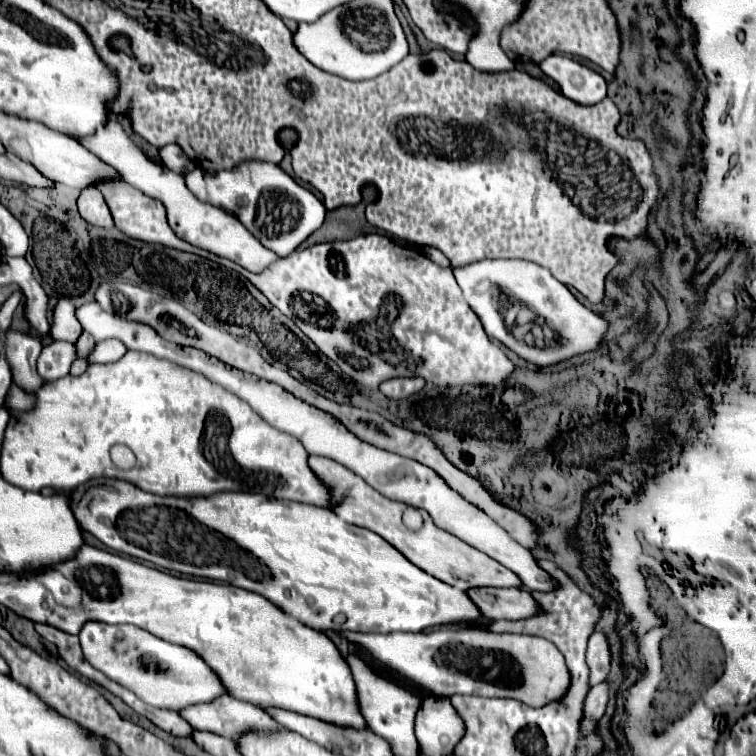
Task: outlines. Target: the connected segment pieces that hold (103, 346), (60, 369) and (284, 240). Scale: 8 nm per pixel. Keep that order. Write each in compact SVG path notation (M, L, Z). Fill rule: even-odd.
M107 339L103 343L97 343L93 353L89 355L91 361L97 363L115 363L127 353L127 347L119 339Z
M53 341L43 347L37 359L37 373L45 383L57 381L69 373L69 367L75 359L75 345L67 341Z
M245 161L231 171L219 171L213 175L203 169L193 169L187 173L185 183L199 201L235 215L261 241L261 245L281 257L293 253L327 217L325 205L309 189L295 183L281 167L265 161Z

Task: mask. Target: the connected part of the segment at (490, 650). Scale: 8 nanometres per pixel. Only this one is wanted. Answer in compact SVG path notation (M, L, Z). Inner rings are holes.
M437 629L431 633L343 633L347 641L363 645L375 659L379 659L383 665L391 667L399 675L411 679L413 683L421 685L423 689L439 695L439 697L451 697L455 693L461 695L479 695L479 697L511 697L517 699L529 707L543 707L549 701L557 701L567 693L571 685L571 675L565 665L565 657L559 653L559 649L541 637L533 635L517 635L517 633L491 633L487 629ZM511 661L519 665L519 669L511 667Z

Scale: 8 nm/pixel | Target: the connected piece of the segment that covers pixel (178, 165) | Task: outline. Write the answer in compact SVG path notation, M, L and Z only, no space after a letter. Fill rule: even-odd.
M165 145L159 149L159 155L161 155L161 161L175 173L179 175L185 175L187 171L187 163L189 163L189 157L183 153L183 149L179 149L179 145Z

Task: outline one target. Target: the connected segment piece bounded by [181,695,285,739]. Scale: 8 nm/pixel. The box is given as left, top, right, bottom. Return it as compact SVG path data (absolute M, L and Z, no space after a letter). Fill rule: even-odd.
M223 695L213 703L193 705L181 711L195 729L211 731L223 735L227 739L235 737L235 733L243 733L243 729L275 729L285 731L283 725L275 725L261 707L239 701L231 695Z

